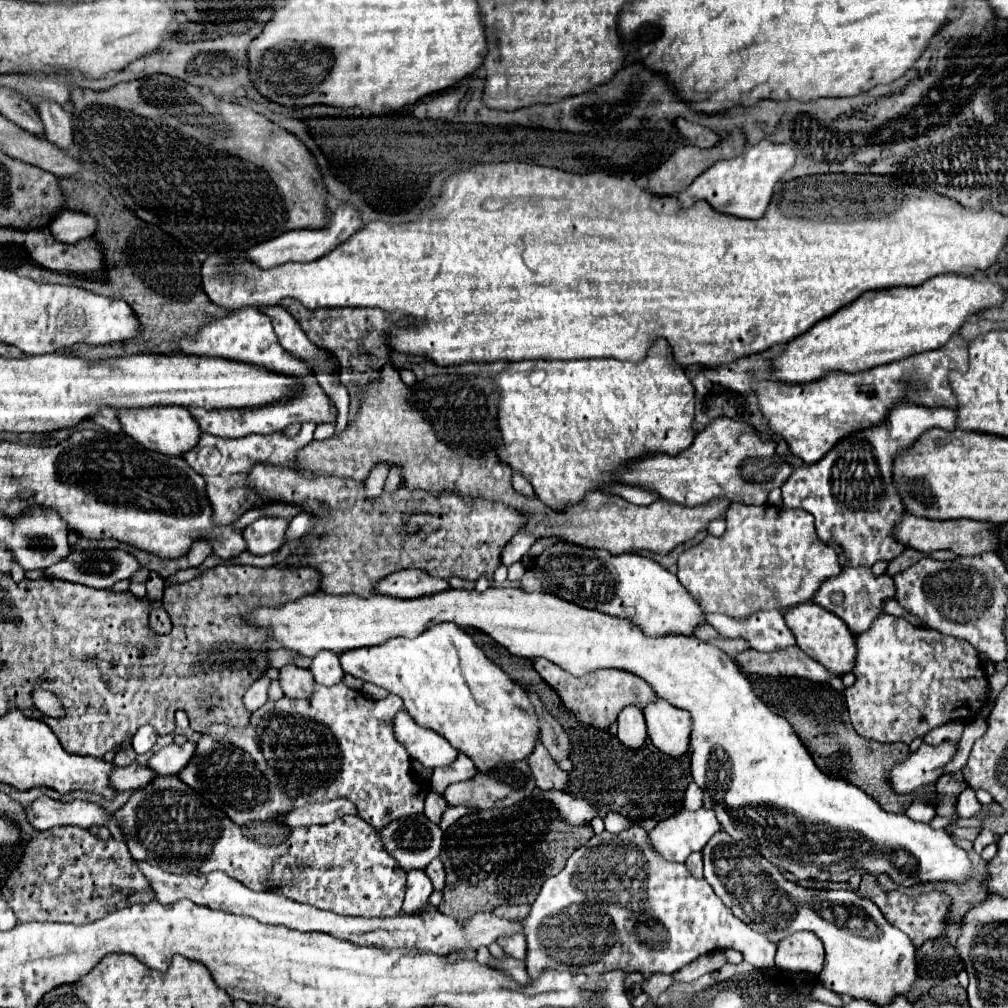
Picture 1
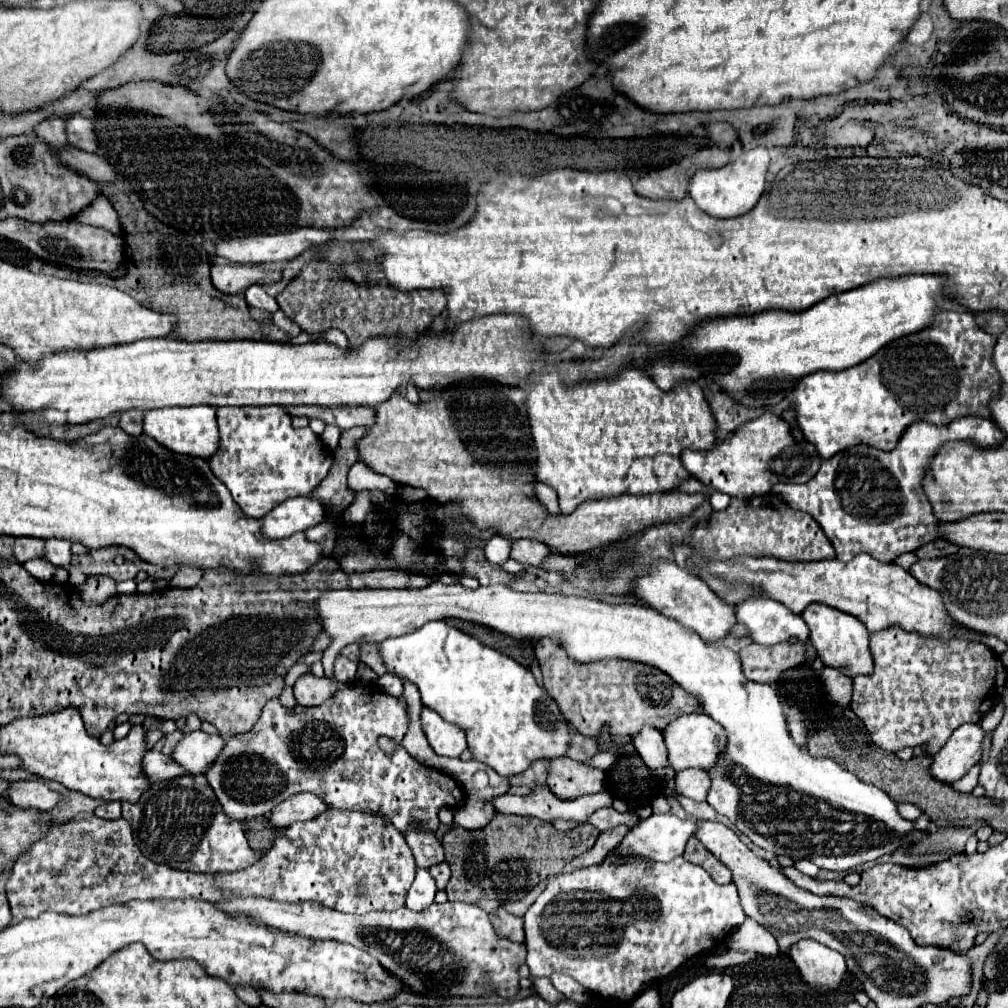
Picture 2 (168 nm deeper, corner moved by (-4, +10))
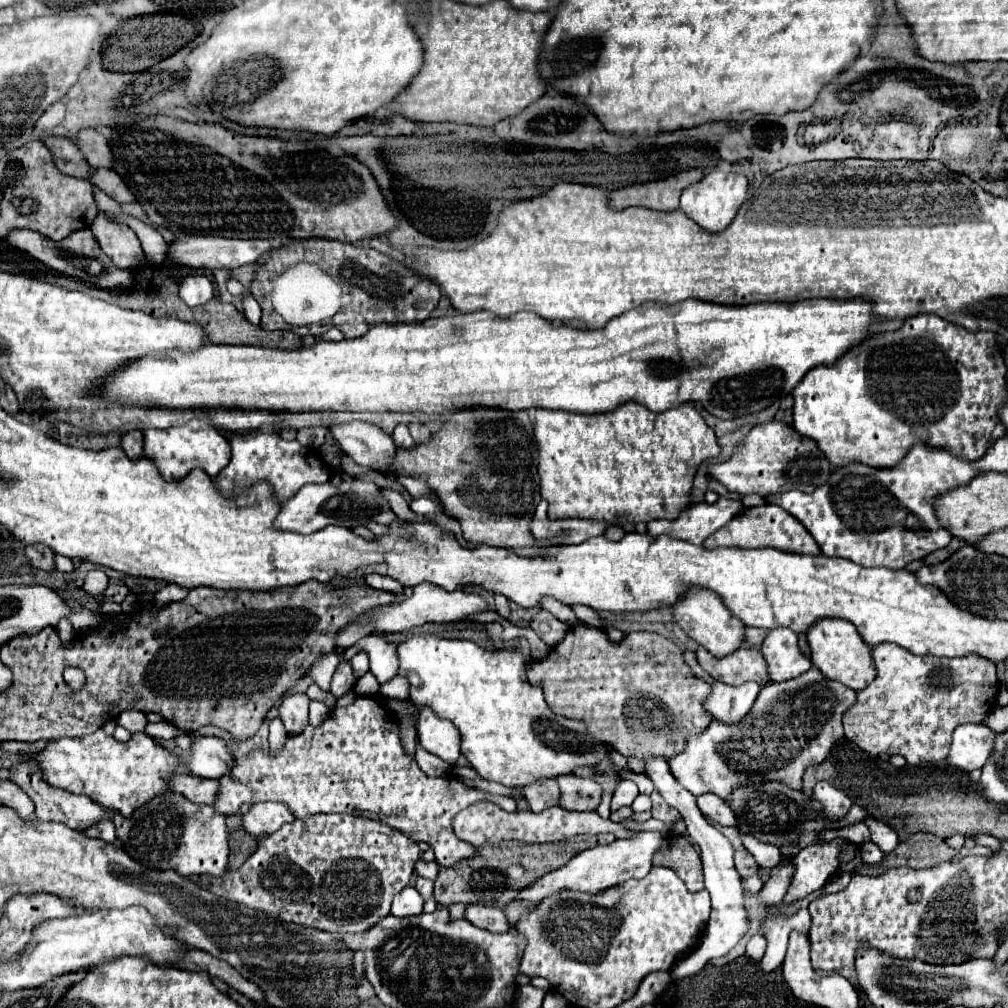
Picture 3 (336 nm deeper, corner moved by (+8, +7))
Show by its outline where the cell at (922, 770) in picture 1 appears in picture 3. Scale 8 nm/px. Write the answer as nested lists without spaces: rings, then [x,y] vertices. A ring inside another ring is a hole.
[[[960,725],[952,735],[952,747],[948,755],[948,763],[962,769],[974,771],[980,769],[994,747],[996,733],[988,725]]]

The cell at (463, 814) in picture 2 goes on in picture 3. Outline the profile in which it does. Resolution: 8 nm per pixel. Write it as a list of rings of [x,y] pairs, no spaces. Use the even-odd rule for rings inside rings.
[[[478,801],[458,813],[454,819],[454,833],[472,845],[496,845],[500,841],[508,839],[518,839],[524,843],[550,843],[550,841],[560,841],[564,837],[588,833],[588,835],[600,835],[600,833],[614,833],[616,839],[630,839],[634,833],[626,829],[620,823],[614,823],[610,819],[602,819],[598,813],[572,813],[562,807],[552,807],[542,813],[532,813],[532,811],[514,811],[508,813],[494,805],[492,801]]]

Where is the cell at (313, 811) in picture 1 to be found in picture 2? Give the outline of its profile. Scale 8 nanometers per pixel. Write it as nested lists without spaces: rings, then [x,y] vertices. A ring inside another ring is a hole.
[[[302,792],[302,794],[294,794],[288,800],[280,802],[272,810],[270,822],[276,828],[286,828],[300,820],[314,820],[324,810],[328,810],[328,804],[322,798],[318,798],[316,794],[310,794],[310,792]]]

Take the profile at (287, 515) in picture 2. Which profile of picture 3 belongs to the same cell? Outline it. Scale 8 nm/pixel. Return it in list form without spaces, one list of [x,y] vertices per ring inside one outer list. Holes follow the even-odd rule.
[[[352,479],[340,481],[340,485],[334,485],[330,481],[320,485],[304,485],[296,497],[284,501],[282,511],[276,517],[276,527],[294,533],[312,533],[326,525],[342,525],[354,529],[358,525],[366,525],[368,521],[390,525],[396,519],[398,517],[390,509],[390,503],[382,497],[382,487],[372,481]]]

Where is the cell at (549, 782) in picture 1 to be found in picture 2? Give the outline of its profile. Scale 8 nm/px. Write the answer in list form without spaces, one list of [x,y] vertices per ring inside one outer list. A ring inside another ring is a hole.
[[[568,756],[552,758],[548,768],[548,788],[560,798],[576,798],[604,790],[604,770],[590,768]]]

